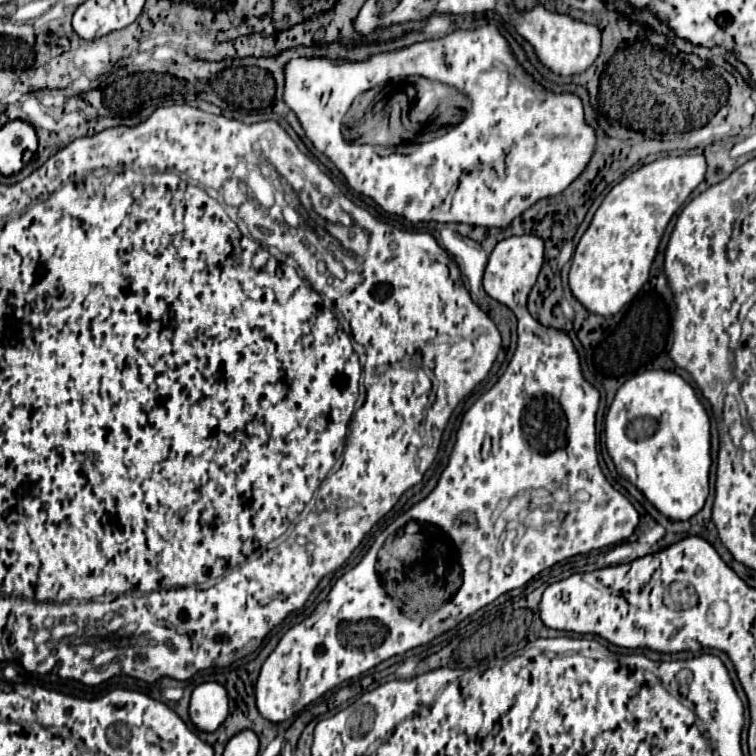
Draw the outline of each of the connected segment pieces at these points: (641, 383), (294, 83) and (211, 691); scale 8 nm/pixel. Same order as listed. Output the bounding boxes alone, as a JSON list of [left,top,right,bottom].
[[606,371,710,521],[284,25,594,227],[190,683,228,733]]

